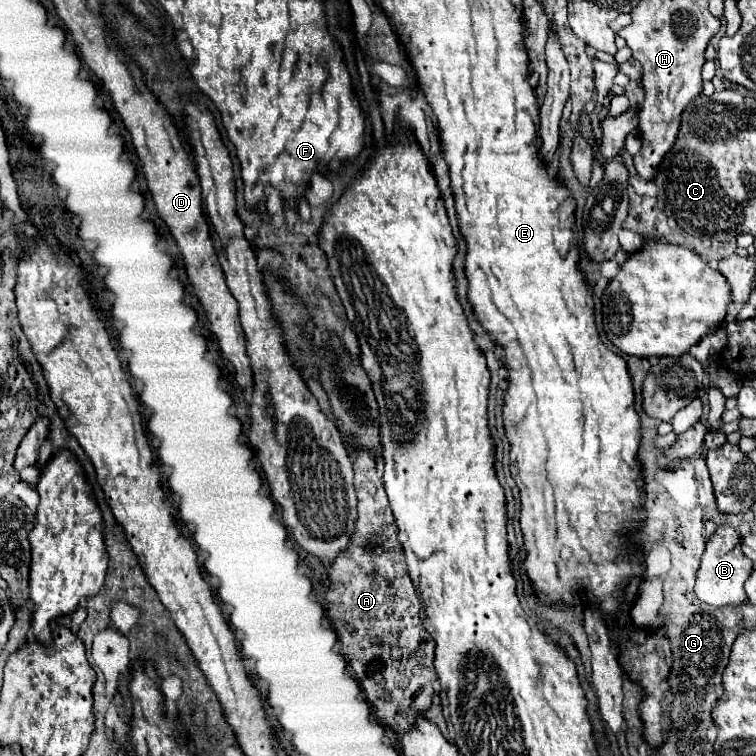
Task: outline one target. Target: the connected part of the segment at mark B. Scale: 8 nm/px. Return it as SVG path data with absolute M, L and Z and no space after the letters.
M730 525L718 527L718 531L710 537L710 541L706 545L706 551L702 555L698 575L696 575L696 595L698 595L698 599L702 599L704 603L708 603L712 607L728 607L728 605L738 607L746 601L744 583L754 569L752 569L752 561L748 557L744 557L740 545L742 545L740 535Z

